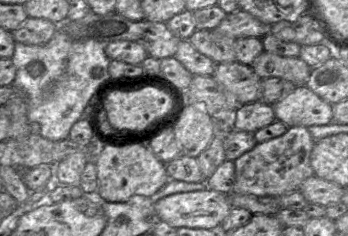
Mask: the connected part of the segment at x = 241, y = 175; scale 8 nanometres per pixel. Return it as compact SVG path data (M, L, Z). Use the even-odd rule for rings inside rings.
M292 126L276 138L257 143L234 161L235 182L231 193L275 197L299 191L301 184L314 175L310 154L314 146L307 127Z

